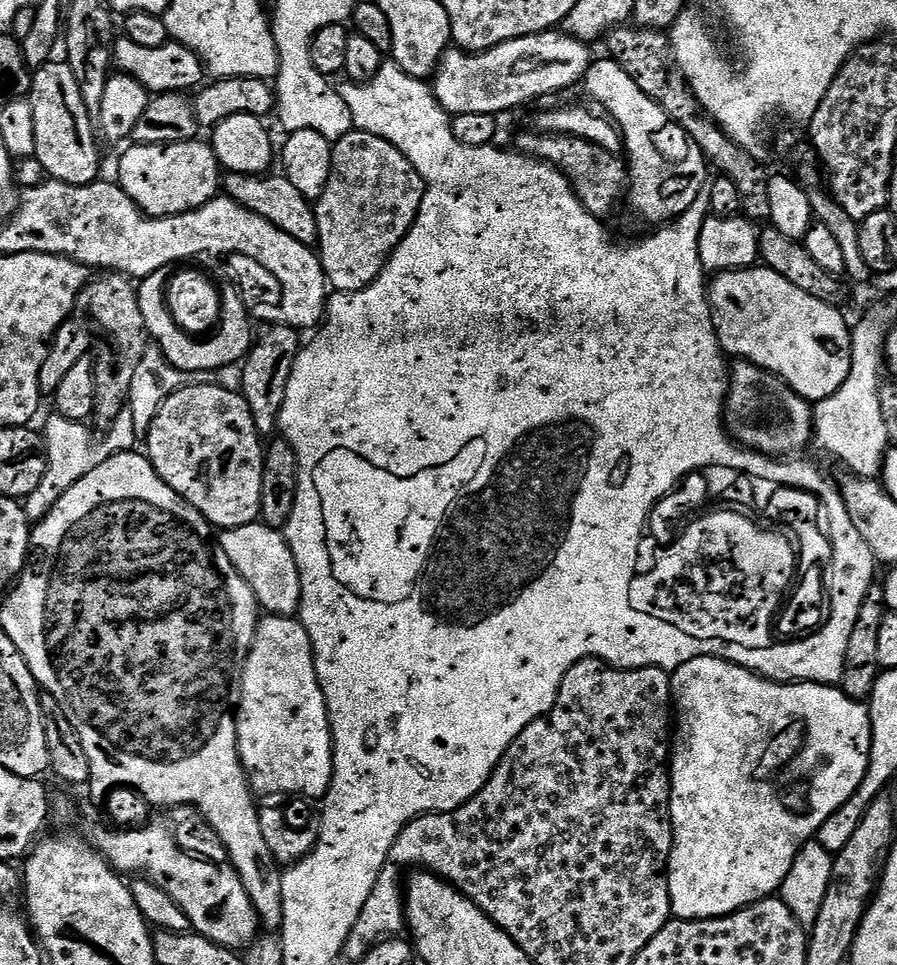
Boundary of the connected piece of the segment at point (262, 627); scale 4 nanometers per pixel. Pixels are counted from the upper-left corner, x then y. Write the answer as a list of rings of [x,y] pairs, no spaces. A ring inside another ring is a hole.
[[[268,614],[256,625],[256,637],[244,663],[244,686],[240,693],[240,706],[236,717],[236,742],[240,746],[240,763],[244,766],[253,793],[265,792],[268,796],[309,796],[312,800],[317,799],[316,801],[327,796],[332,781],[332,727],[328,721],[328,707],[314,666],[312,643],[304,627],[300,625],[299,619]]]

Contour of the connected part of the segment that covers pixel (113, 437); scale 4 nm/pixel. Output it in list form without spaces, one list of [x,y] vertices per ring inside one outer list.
[[[128,407],[118,414],[114,424],[105,431],[107,433],[100,440],[92,438],[87,428],[83,421],[66,419],[59,414],[52,414],[48,425],[42,428],[44,445],[48,448],[48,469],[42,482],[38,482],[38,490],[31,492],[23,501],[24,513],[29,522],[44,520],[46,514],[54,510],[58,498],[62,498],[62,494],[66,494],[66,490],[70,490],[74,482],[86,478],[86,474],[100,466],[102,462],[108,461],[110,457],[118,453],[131,452],[137,447],[134,412]]]

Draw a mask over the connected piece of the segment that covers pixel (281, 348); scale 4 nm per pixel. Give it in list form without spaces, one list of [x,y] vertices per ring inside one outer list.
[[[274,324],[265,327],[265,332],[255,337],[252,348],[242,361],[244,373],[240,376],[239,391],[244,401],[250,406],[250,414],[254,418],[256,428],[261,437],[268,438],[277,431],[280,423],[282,402],[286,402],[286,386],[290,382],[290,370],[294,370],[294,362],[302,347],[301,333],[289,328],[287,324]]]

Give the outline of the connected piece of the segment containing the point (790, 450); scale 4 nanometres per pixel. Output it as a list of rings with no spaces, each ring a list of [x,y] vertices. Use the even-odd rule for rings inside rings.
[[[736,362],[727,373],[723,421],[733,440],[763,456],[792,458],[814,440],[814,408],[780,376],[757,364]]]

